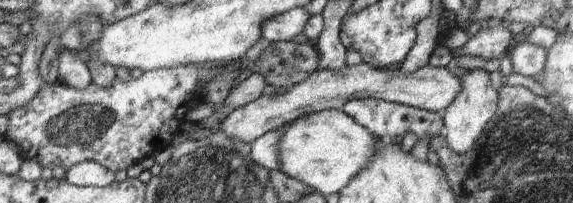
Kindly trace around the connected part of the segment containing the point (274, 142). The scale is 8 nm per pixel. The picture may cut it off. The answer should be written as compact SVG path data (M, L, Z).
M295 121L281 125L278 129L265 133L251 144L251 161L255 161L269 172L281 169L279 161L279 139L285 133L285 127L291 127Z

